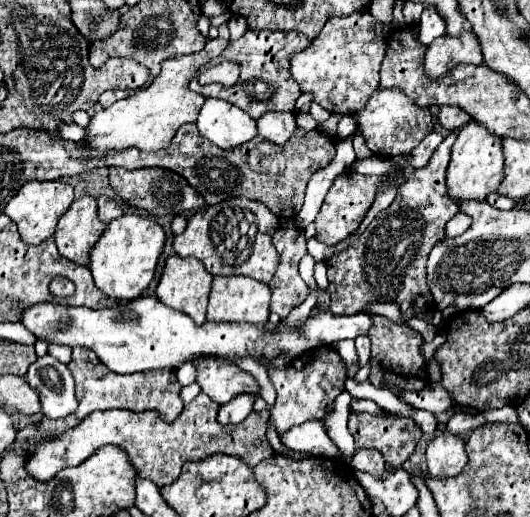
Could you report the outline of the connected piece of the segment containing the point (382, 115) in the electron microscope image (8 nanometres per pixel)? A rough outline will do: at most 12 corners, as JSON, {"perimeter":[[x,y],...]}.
{"perimeter":[[398,88],[376,90],[360,130],[376,156],[414,150],[428,108]]}

